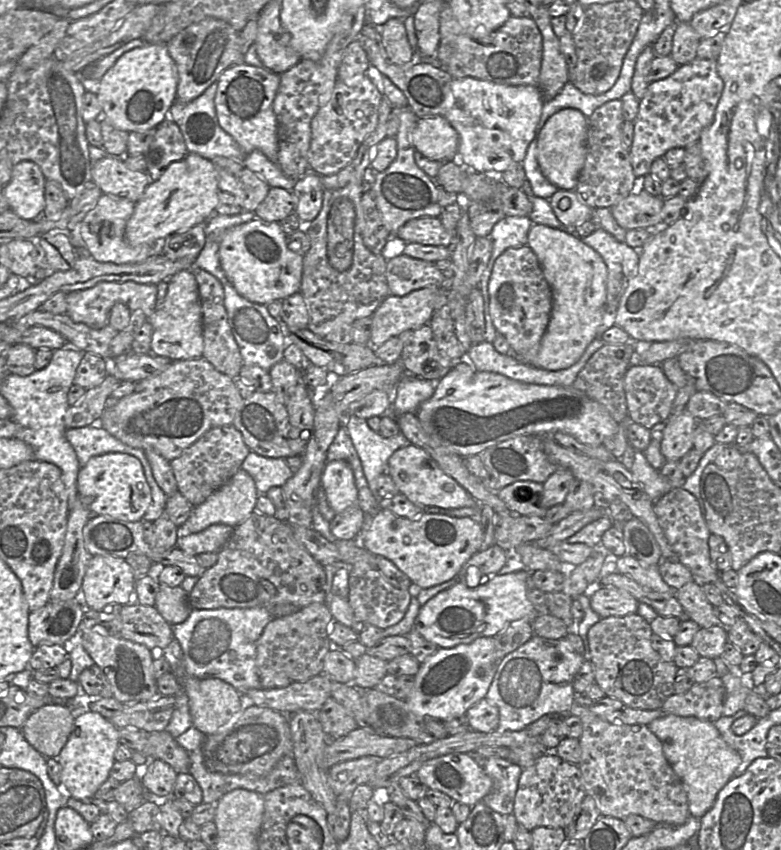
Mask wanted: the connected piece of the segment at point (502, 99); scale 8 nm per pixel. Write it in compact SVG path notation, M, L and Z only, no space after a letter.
M471 77L453 78L449 89L449 109L444 118L459 136L458 161L465 168L484 174L502 174L512 164L522 163L535 136L544 101L534 85L510 86Z

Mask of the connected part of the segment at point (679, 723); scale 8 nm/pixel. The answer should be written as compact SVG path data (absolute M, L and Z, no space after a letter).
M665 714L648 728L662 743L664 755L686 791L690 815L701 819L713 806L718 793L735 776L741 757L722 738L715 724L693 716Z

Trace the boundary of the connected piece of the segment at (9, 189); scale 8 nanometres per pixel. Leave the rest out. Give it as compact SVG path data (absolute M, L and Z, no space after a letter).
M24 160L15 164L10 181L2 188L9 209L25 220L38 220L45 208L45 180L34 162Z

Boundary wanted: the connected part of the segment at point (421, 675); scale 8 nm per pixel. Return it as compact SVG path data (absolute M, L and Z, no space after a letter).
M480 637L468 644L438 648L421 663L414 685L407 696L409 709L416 716L440 721L458 719L475 703L484 699L498 668L494 637Z

